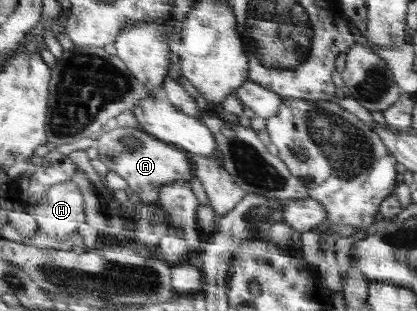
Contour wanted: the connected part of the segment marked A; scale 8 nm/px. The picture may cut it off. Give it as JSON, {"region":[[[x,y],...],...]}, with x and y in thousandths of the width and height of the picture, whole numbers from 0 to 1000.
{"region":[[[281,408],[261,428],[245,428],[225,460],[235,505],[259,550],[300,572],[307,601],[333,627],[345,656],[381,659],[386,601],[432,576],[463,582],[468,550],[453,492],[436,476],[376,450],[362,428],[331,408]]]}

